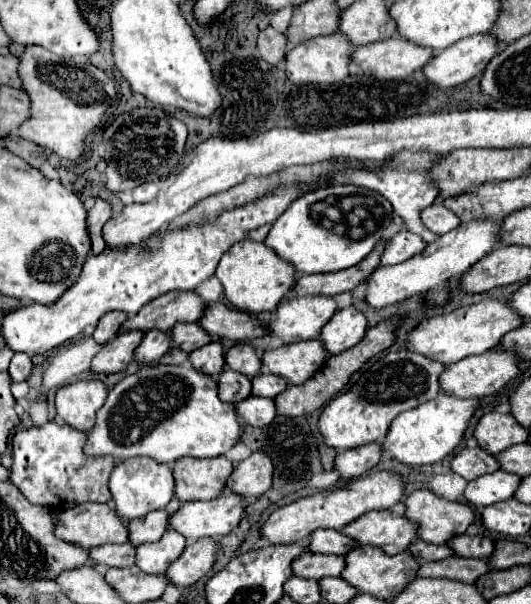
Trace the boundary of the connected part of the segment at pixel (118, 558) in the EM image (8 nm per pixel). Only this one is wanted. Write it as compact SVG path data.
M132 543L92 547L90 555L98 565L108 565L108 567L130 567L136 563L136 547Z

